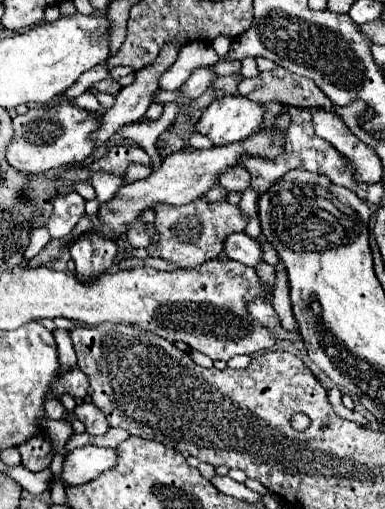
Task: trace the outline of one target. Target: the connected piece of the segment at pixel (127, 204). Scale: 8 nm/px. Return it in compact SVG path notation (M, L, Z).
M283 114L283 116L277 118L277 128L273 132L257 132L243 142L235 142L235 144L227 144L227 146L213 146L209 150L195 150L195 152L183 150L183 152L173 152L173 154L165 156L159 170L155 170L145 180L139 180L139 182L133 182L129 186L119 188L117 194L113 196L113 200L99 206L99 222L101 222L99 226L95 226L87 216L83 216L77 222L77 226L65 238L49 240L49 244L35 258L31 258L27 262L27 268L35 268L35 266L43 266L47 262L59 260L63 250L71 246L69 242L75 240L75 238L81 238L83 234L95 232L95 234L101 234L107 240L119 240L121 236L125 236L129 232L131 224L141 220L141 214L145 210L155 210L157 204L181 206L181 204L189 204L189 202L197 200L199 196L203 196L205 190L215 186L221 172L225 172L229 166L235 166L239 162L239 156L243 152L259 154L259 156L265 156L265 158L277 158L283 152L283 132L285 132L287 124L289 124L289 116Z

